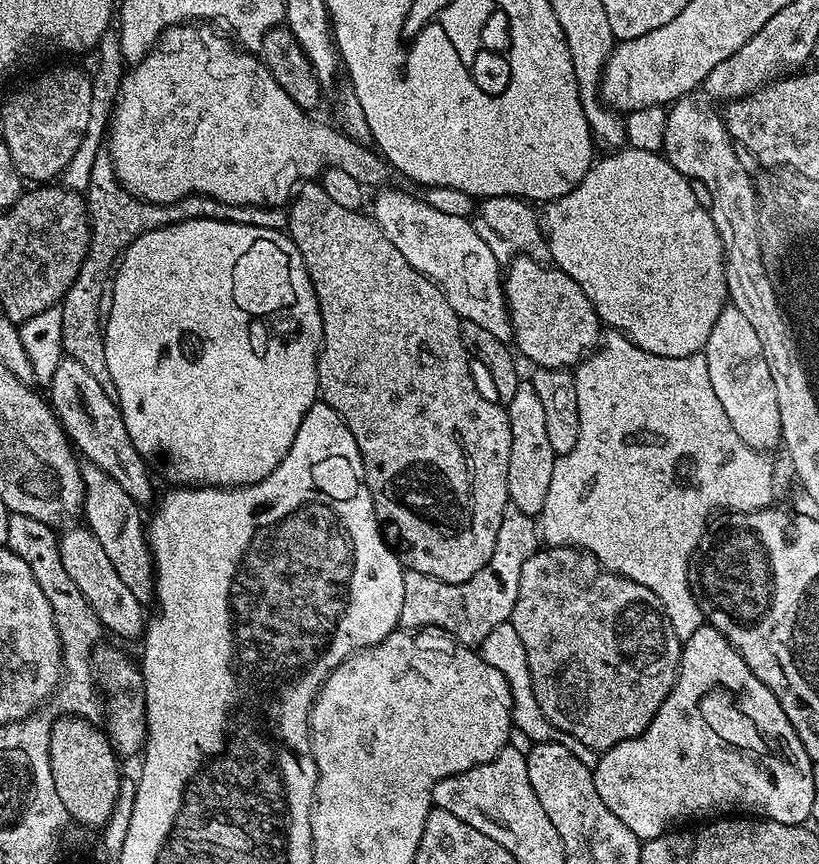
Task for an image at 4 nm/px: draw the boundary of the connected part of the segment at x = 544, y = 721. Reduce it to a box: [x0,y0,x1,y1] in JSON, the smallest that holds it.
[478,622,598,768]

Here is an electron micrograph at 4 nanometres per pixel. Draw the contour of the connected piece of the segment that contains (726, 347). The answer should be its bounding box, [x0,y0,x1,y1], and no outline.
[703,306,781,450]

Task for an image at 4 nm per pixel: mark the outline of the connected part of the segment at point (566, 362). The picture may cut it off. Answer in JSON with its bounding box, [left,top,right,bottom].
[502,256,602,370]

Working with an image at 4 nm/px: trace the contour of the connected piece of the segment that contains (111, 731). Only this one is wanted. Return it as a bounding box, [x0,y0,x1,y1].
[94,647,146,757]

